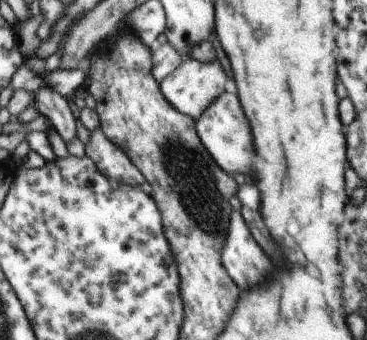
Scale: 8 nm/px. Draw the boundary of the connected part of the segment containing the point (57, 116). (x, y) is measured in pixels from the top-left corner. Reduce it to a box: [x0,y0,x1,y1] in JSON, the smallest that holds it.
[33,85,77,143]

